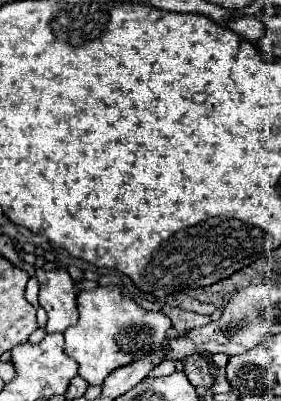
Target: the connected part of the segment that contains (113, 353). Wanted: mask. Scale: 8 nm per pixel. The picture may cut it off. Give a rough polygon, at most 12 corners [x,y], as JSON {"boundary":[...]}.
{"boundary":[[117,285],[81,291],[65,353],[89,385],[161,349],[171,321]]}

